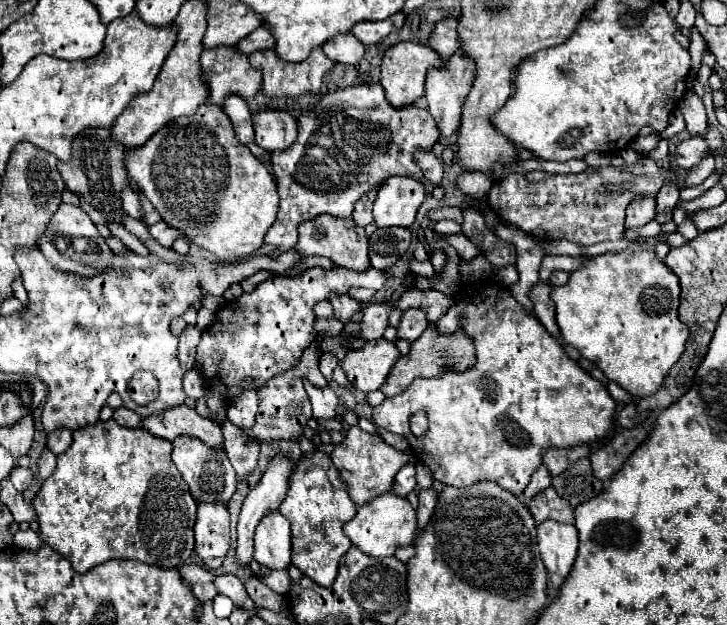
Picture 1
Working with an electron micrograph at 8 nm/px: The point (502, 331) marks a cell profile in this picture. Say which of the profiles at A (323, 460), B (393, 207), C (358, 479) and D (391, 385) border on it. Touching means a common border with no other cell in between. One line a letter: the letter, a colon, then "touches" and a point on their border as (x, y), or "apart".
A: apart
B: apart
C: touches (414, 455)
D: touches (446, 368)

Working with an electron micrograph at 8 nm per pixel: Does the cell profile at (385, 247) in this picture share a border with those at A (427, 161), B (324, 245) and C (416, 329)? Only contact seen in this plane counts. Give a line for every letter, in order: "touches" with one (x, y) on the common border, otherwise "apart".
A: apart
B: touches (367, 252)
C: apart

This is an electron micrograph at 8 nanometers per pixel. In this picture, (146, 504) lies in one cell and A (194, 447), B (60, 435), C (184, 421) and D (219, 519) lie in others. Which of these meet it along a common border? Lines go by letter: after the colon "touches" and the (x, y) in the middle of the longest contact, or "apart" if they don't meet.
A: touches (180, 473)
B: touches (68, 446)
C: touches (154, 435)
D: touches (193, 526)

